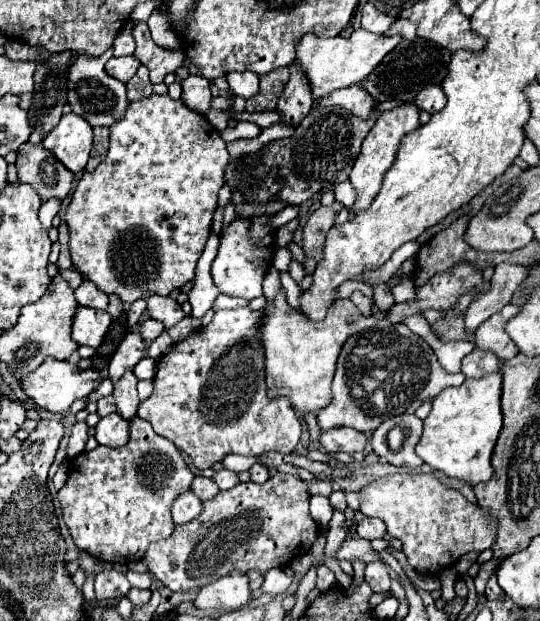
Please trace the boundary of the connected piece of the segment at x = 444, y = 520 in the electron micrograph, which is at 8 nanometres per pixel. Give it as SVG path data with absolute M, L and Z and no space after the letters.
M389 474L379 476L373 482L365 484L359 492L359 510L365 516L381 518L387 524L387 534L399 538L403 542L403 554L407 556L409 564L419 572L439 572L459 556L471 550L487 550L495 542L495 526L489 516L475 504L469 504L459 492L445 488L433 474Z

